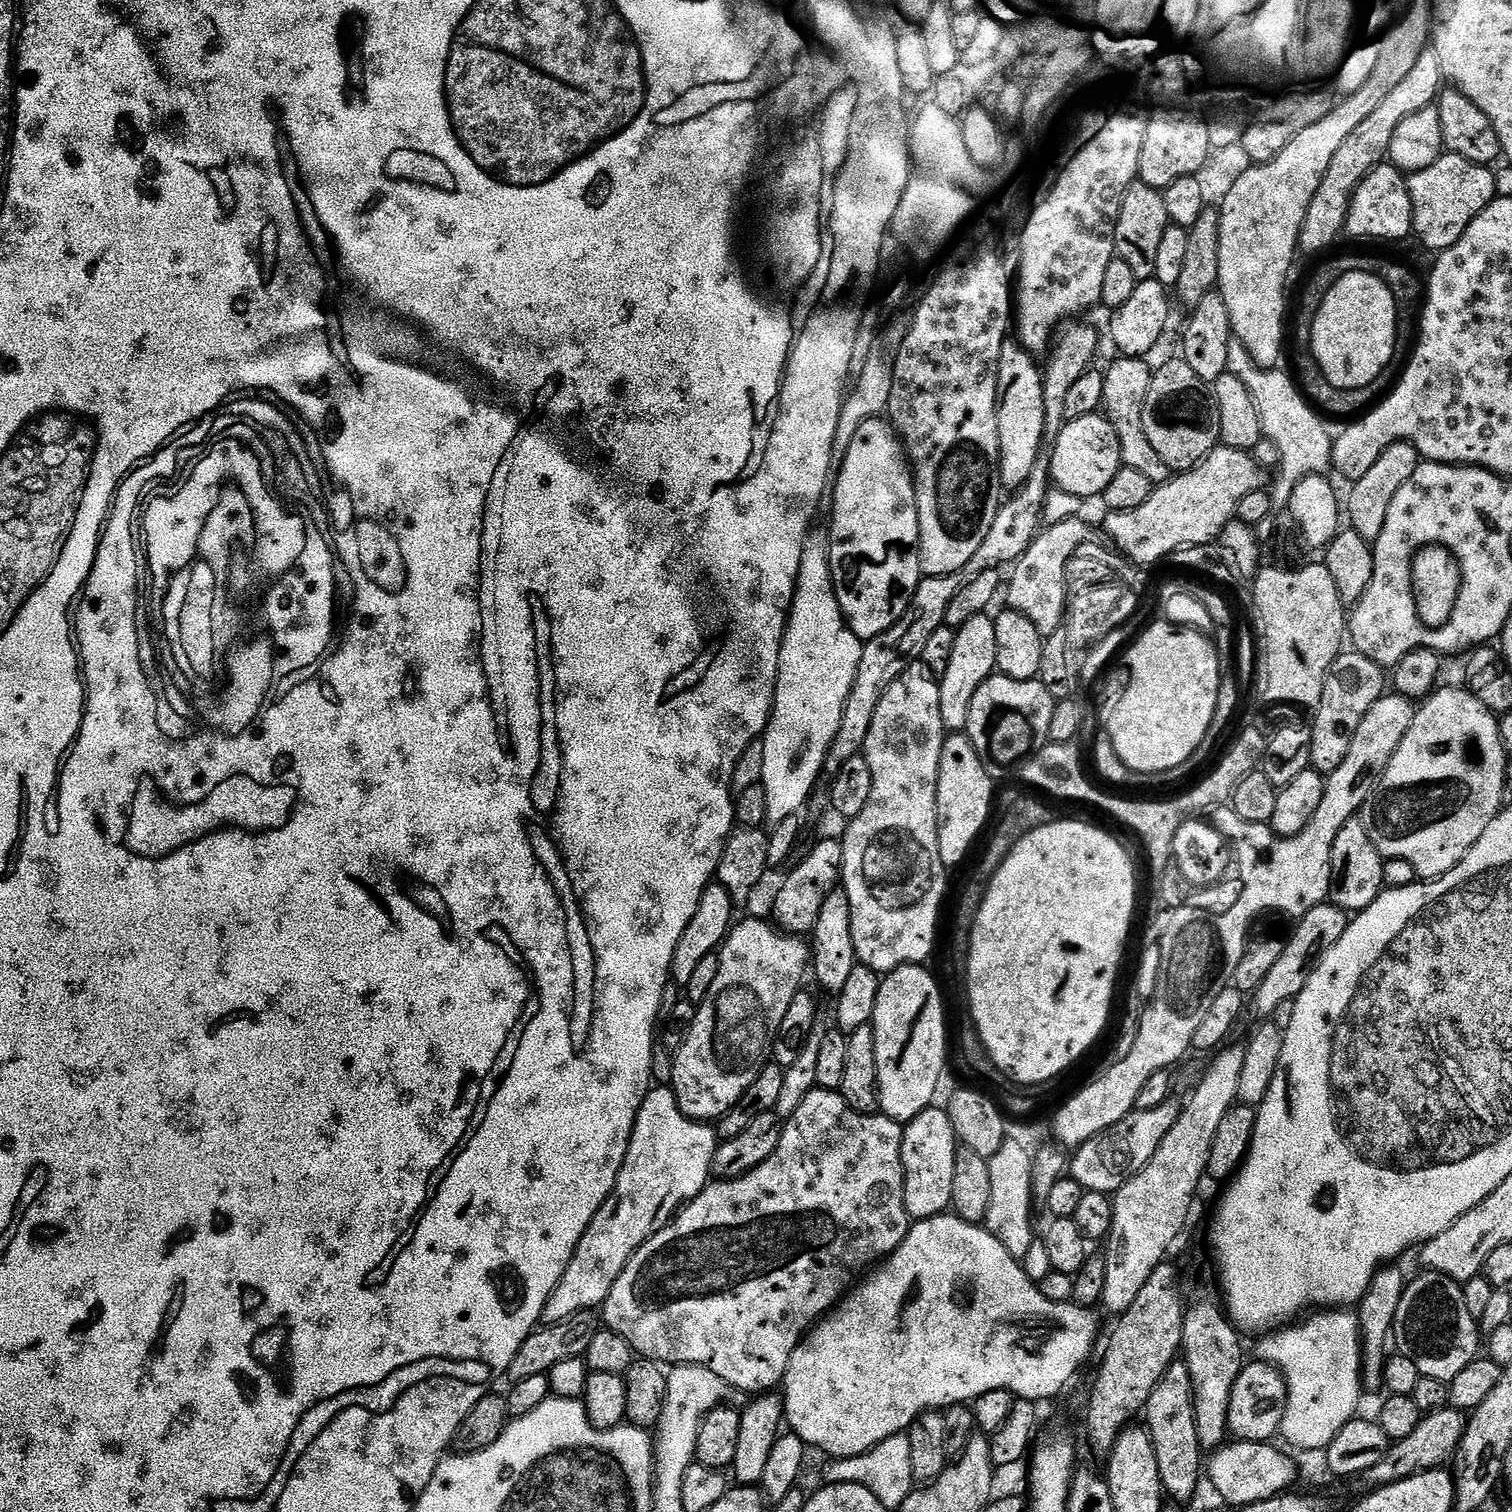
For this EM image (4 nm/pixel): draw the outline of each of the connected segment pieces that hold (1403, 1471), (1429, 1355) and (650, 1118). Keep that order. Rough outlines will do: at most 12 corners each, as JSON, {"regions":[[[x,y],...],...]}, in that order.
{"regions":[[[1451,1406],[1421,1415],[1378,1466],[1376,1488],[1443,1469],[1468,1416]],[[1411,1277],[1392,1323],[1395,1351],[1452,1381],[1482,1352],[1464,1289]],[[671,1087],[636,1115],[612,1194],[546,1302],[603,1305],[626,1262],[708,1187],[718,1137]]]}

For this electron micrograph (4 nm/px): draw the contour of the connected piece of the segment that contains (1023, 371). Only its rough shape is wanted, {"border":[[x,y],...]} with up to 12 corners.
{"border":[[1005,342],[996,425],[1000,487],[1034,474],[1046,441],[1044,378]]}

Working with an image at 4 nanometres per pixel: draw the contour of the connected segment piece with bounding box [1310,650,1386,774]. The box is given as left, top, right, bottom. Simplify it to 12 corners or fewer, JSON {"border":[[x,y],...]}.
{"border":[[1341,651],[1311,717],[1312,767],[1346,762],[1386,672]]}

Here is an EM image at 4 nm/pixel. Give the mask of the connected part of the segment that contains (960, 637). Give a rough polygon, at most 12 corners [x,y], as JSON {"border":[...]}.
{"border":[[988,618],[955,629],[938,680],[942,722],[967,729],[970,702],[996,672]]}

